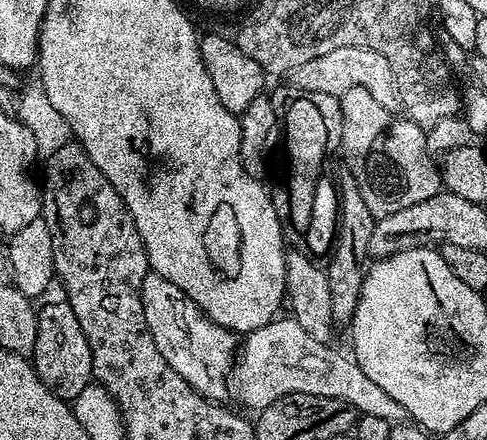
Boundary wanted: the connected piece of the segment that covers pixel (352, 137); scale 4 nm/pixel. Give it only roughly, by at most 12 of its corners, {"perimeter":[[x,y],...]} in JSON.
{"perimeter":[[353,88],[342,156],[376,218],[443,187],[427,129]]}

